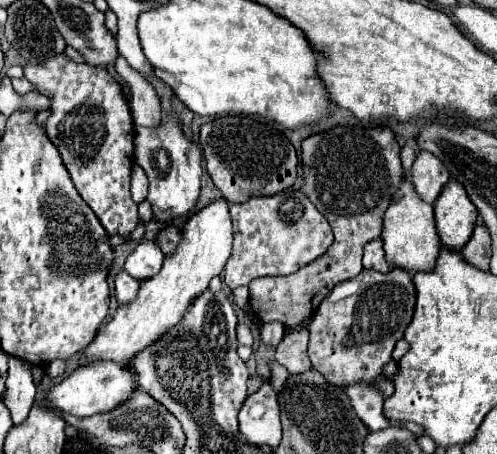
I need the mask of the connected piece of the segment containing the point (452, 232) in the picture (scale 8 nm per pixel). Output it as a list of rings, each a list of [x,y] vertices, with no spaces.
[[[450,180],[434,202],[436,232],[442,246],[460,250],[470,240],[478,218],[476,206],[470,202],[466,190],[456,180]]]

